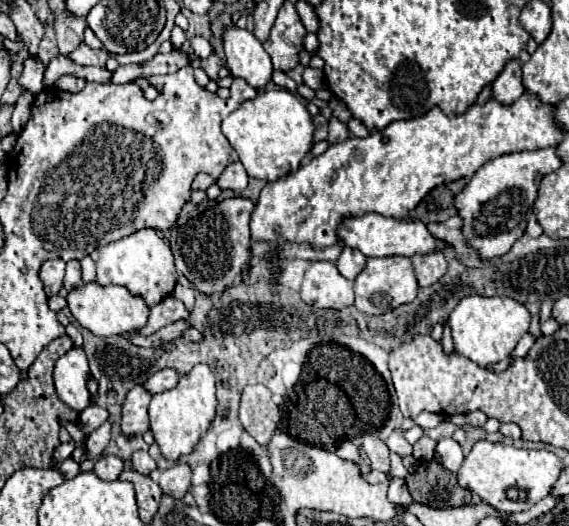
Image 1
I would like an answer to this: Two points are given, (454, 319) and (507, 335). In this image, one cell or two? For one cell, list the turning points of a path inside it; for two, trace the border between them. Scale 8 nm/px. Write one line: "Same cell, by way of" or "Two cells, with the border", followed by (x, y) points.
Same cell, by way of (475, 340)

